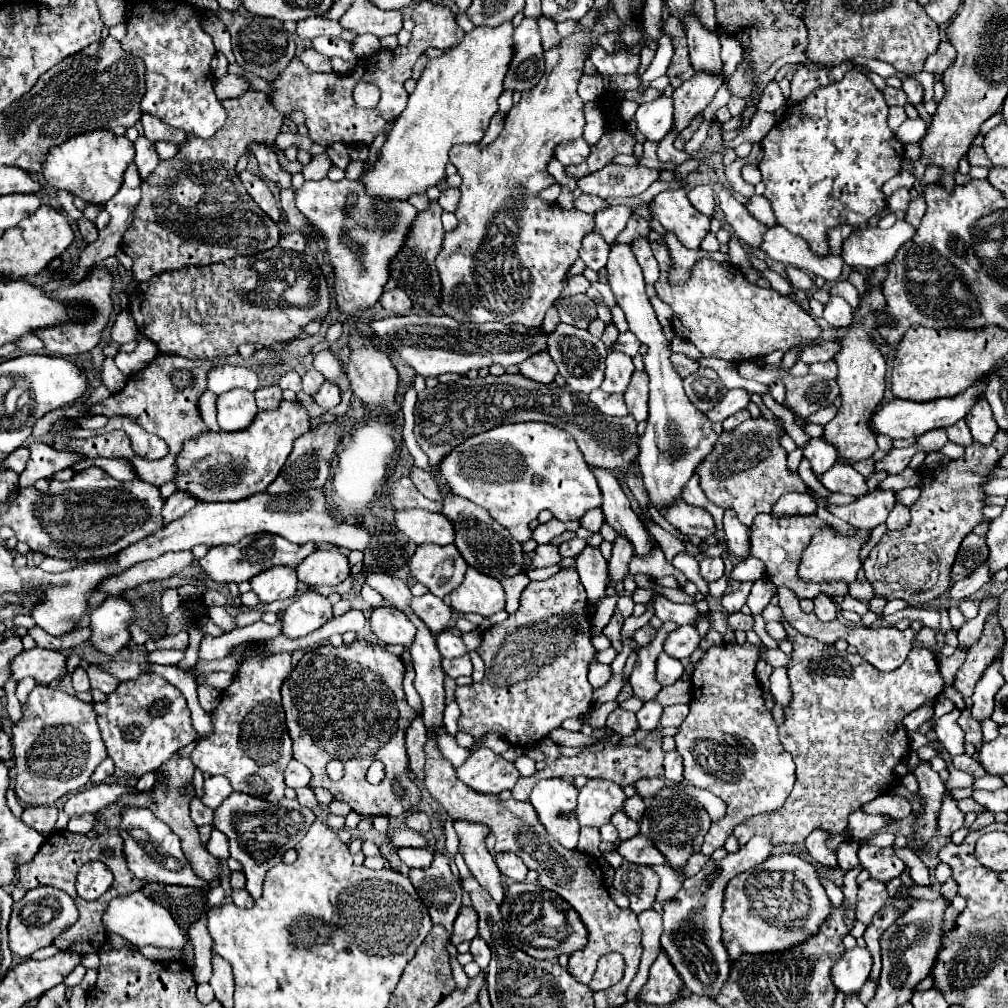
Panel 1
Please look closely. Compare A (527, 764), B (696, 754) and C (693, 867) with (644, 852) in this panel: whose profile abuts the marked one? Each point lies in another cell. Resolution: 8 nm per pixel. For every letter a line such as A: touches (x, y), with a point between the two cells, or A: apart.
A: apart
B: apart
C: apart

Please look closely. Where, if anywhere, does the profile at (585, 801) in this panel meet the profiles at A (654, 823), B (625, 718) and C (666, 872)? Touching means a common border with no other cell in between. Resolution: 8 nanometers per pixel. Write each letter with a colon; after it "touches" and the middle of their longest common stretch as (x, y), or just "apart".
A: apart
B: apart
C: apart

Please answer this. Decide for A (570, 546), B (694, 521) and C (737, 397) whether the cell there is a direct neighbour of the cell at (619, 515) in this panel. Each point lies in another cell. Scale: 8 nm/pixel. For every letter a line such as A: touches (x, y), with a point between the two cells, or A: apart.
A: apart
B: apart
C: apart

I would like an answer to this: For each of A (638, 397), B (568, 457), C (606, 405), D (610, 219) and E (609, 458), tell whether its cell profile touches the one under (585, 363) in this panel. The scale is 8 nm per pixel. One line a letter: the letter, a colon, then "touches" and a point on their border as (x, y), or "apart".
A: apart
B: apart
C: touches (593, 389)
D: apart
E: touches (575, 391)

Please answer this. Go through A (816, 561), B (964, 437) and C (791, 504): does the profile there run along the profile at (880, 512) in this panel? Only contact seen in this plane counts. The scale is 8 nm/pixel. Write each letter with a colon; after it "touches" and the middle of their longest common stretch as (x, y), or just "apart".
A: touches (863, 527)
B: apart
C: touches (813, 497)

